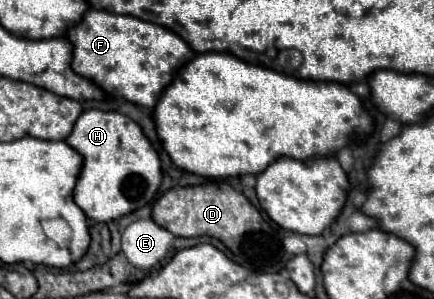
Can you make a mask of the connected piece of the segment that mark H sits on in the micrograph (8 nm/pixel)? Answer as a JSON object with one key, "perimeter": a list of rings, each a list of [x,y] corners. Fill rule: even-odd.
{"perimeter":[[[86,110],[78,116],[66,144],[82,156],[82,170],[74,188],[74,202],[96,222],[118,220],[154,200],[162,182],[160,158],[140,126],[120,112]]]}

